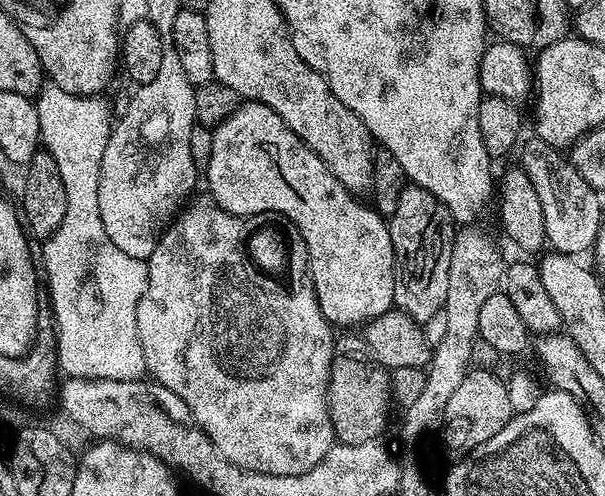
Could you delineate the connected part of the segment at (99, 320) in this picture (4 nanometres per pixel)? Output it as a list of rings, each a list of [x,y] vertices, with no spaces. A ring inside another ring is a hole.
[[[47,83],[39,90],[34,98],[37,107],[37,115],[39,116],[39,136],[41,138],[42,148],[49,154],[53,155],[53,159],[57,163],[57,171],[61,171],[61,183],[65,183],[65,219],[61,223],[61,227],[53,233],[51,238],[42,242],[43,261],[41,257],[41,269],[45,274],[45,289],[51,294],[51,312],[55,315],[55,340],[57,342],[57,365],[60,370],[64,369],[67,377],[84,377],[85,379],[117,379],[118,381],[138,381],[147,373],[145,367],[145,359],[141,351],[141,339],[137,335],[137,307],[141,303],[141,295],[145,295],[145,287],[147,286],[147,263],[143,259],[130,258],[125,255],[109,239],[108,232],[102,226],[101,210],[98,207],[98,184],[101,183],[101,161],[105,152],[106,144],[109,143],[113,116],[110,104],[106,100],[102,101],[102,96],[94,97],[78,97],[69,91],[65,91],[61,87]]]

